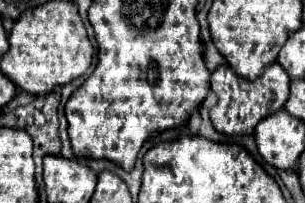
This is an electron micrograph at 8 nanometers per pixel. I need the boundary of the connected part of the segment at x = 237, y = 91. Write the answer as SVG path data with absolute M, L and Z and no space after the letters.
M271 63L257 79L251 81L237 75L229 65L219 65L211 77L211 91L217 95L217 103L209 111L213 127L227 135L251 135L263 117L285 105L289 97L289 75L279 67L279 63Z

